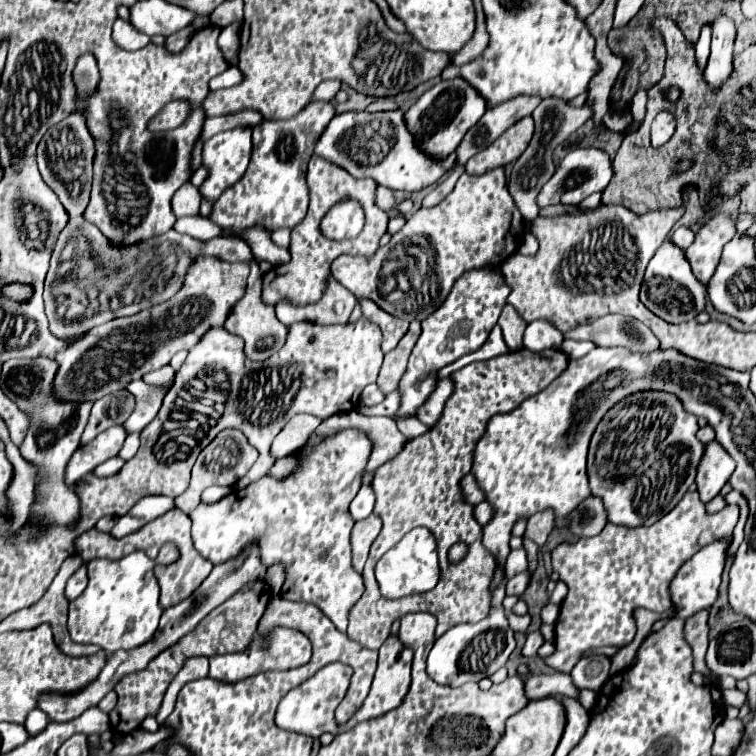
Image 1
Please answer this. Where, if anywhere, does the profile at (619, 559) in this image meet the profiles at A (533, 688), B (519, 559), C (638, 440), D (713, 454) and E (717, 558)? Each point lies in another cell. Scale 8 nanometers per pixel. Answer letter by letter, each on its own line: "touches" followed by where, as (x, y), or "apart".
A: touches (561, 671)
B: apart
C: touches (653, 523)
D: touches (700, 498)
E: touches (686, 561)

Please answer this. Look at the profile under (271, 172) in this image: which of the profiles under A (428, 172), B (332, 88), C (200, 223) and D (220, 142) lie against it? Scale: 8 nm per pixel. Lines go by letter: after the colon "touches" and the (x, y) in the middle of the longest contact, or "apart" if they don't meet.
A: touches (322, 134)
B: touches (321, 100)
C: touches (216, 224)
D: touches (246, 168)

